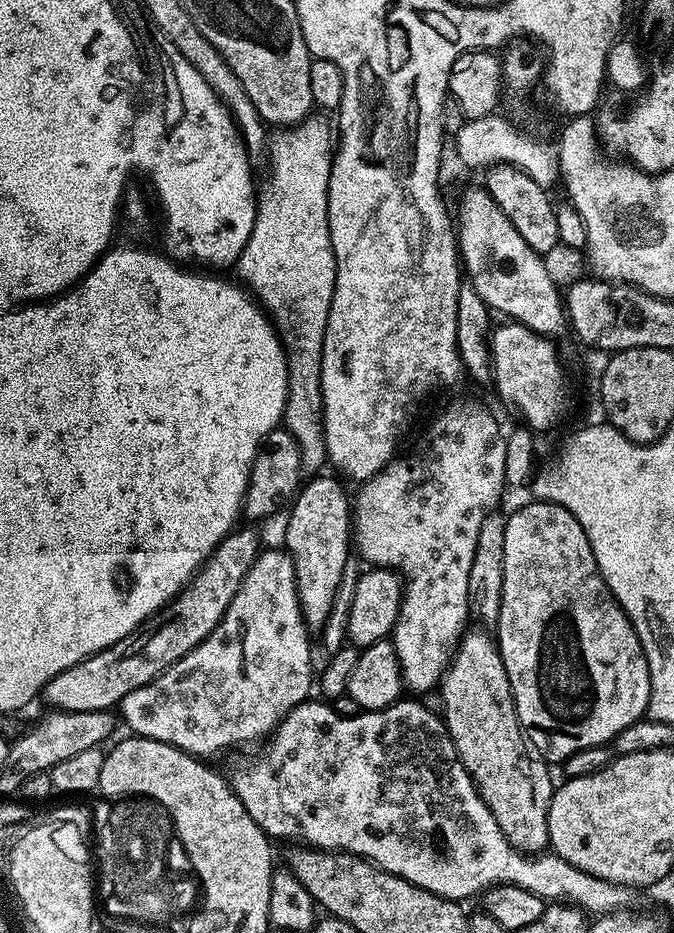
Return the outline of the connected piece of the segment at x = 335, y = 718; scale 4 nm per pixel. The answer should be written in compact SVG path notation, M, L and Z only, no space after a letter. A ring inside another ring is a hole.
M309 698L304 703L299 704L290 714L286 714L280 727L272 733L270 739L263 745L264 753L257 760L249 762L245 768L237 770L230 776L232 791L246 806L250 818L260 827L269 838L281 836L284 840L296 840L292 842L303 842L309 848L319 848L326 852L353 852L356 856L361 856L363 860L368 860L376 867L386 870L390 874L400 876L406 882L418 886L422 890L430 890L436 896L441 896L447 900L465 902L471 896L479 897L481 893L489 888L494 888L500 884L513 884L521 887L522 890L533 892L545 902L567 902L575 904L578 908L583 908L588 914L603 914L624 910L634 896L633 889L624 887L623 884L615 884L602 878L594 878L582 870L578 870L570 862L566 862L562 857L555 854L525 854L517 850L502 834L498 822L494 822L494 814L486 806L486 802L476 789L476 784L470 778L470 774L464 768L464 763L460 761L460 755L456 752L454 742L450 738L447 726L443 719L436 716L424 704L419 704L419 699L401 698L388 708L383 708L377 712L361 711L356 716L340 716L333 710L331 703L319 704L315 698Z

